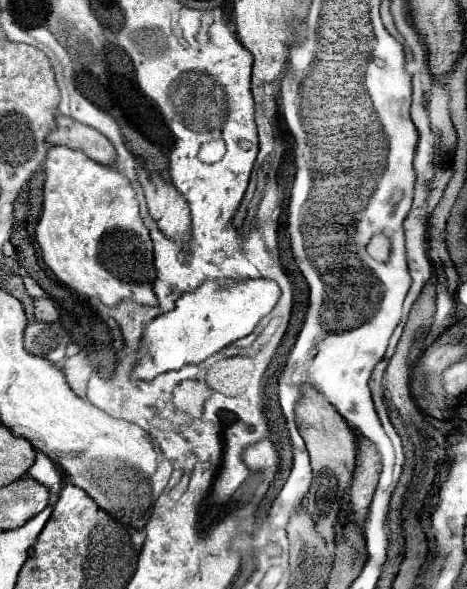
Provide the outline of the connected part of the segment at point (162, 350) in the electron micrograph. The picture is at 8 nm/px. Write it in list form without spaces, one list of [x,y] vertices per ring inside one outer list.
[[[245,280],[239,284],[229,282],[227,288],[205,282],[195,292],[183,294],[175,308],[159,314],[145,326],[137,362],[131,380],[151,382],[159,374],[179,370],[185,364],[201,364],[225,346],[249,336],[257,324],[273,310],[279,300],[279,288],[273,280]]]

